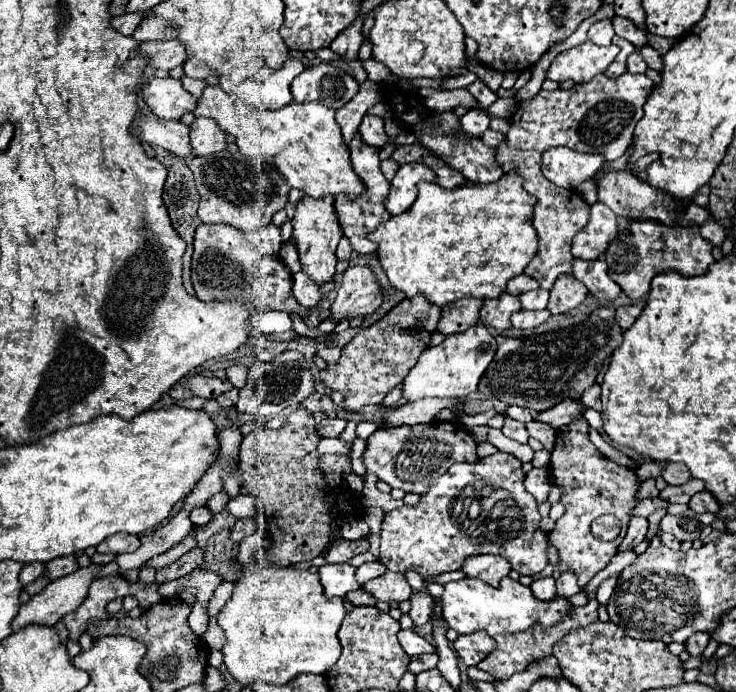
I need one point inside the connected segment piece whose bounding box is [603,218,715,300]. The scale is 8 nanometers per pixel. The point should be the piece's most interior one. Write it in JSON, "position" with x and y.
{"position":[665,248]}

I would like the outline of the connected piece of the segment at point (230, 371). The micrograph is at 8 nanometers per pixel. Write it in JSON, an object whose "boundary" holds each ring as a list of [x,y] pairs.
{"boundary":[[[229,366],[227,368],[227,378],[235,388],[243,388],[247,382],[247,368],[241,366]]]}

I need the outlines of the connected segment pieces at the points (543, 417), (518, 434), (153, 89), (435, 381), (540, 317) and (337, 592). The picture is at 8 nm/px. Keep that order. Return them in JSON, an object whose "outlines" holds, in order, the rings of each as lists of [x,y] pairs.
{"outlines":[[[[569,398],[569,400],[559,402],[559,404],[553,406],[551,410],[545,410],[545,412],[537,414],[535,420],[547,422],[547,424],[551,424],[553,428],[559,428],[559,426],[563,426],[563,424],[569,424],[569,422],[581,418],[581,416],[583,416],[583,404],[581,404],[581,400],[571,400],[571,398]]],[[[509,416],[505,417],[505,423],[502,428],[502,432],[507,437],[517,440],[519,444],[527,444],[527,438],[529,438],[529,434],[527,434],[527,430],[525,430],[525,424],[521,424],[521,422],[517,422],[517,420],[511,420]]],[[[151,78],[141,86],[145,104],[165,120],[179,120],[185,112],[193,112],[197,98],[189,94],[181,80],[175,78]]],[[[483,324],[471,326],[471,330],[459,334],[449,334],[439,346],[427,348],[419,356],[417,364],[409,370],[407,378],[403,380],[403,400],[415,402],[423,398],[465,398],[477,392],[479,380],[495,356],[495,348],[497,342]]],[[[519,310],[511,316],[511,324],[513,328],[519,328],[519,330],[529,330],[529,328],[535,328],[539,324],[543,324],[547,318],[549,318],[549,310],[537,310],[537,312],[529,312],[529,310]]],[[[325,564],[319,568],[319,578],[327,598],[345,596],[347,592],[359,588],[355,580],[355,568],[349,564]]]]}

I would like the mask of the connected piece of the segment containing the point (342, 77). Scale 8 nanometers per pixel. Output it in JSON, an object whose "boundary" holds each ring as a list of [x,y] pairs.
{"boundary":[[[319,62],[305,68],[291,82],[295,102],[323,102],[333,110],[345,106],[357,94],[357,90],[359,82],[329,62]]]}

